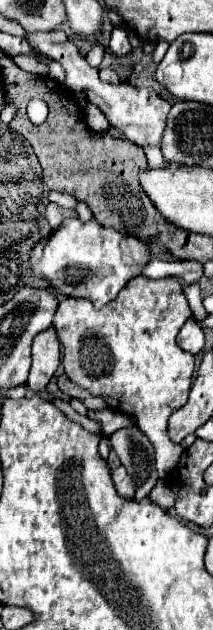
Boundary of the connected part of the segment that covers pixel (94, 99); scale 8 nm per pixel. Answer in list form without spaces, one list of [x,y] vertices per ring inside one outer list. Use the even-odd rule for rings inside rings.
[[[63,30],[29,34],[27,42],[41,54],[47,54],[49,58],[59,60],[65,70],[65,86],[69,86],[71,92],[75,92],[75,94],[85,94],[85,98],[105,114],[111,128],[117,128],[129,142],[133,142],[141,148],[161,146],[161,136],[165,132],[167,112],[171,110],[171,104],[165,102],[161,96],[157,96],[151,88],[137,88],[137,86],[125,84],[125,82],[121,82],[121,84],[101,82],[99,70],[91,68],[85,62],[85,58],[79,54],[75,44],[69,40],[69,36]]]

